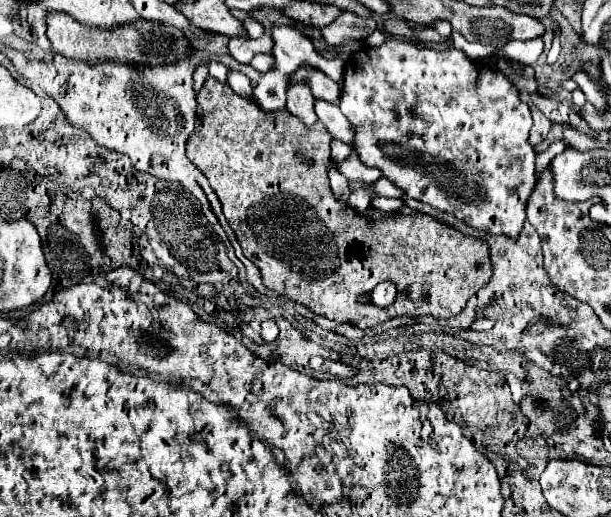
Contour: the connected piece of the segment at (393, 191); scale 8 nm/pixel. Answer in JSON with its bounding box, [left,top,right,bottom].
[373,179,405,197]

